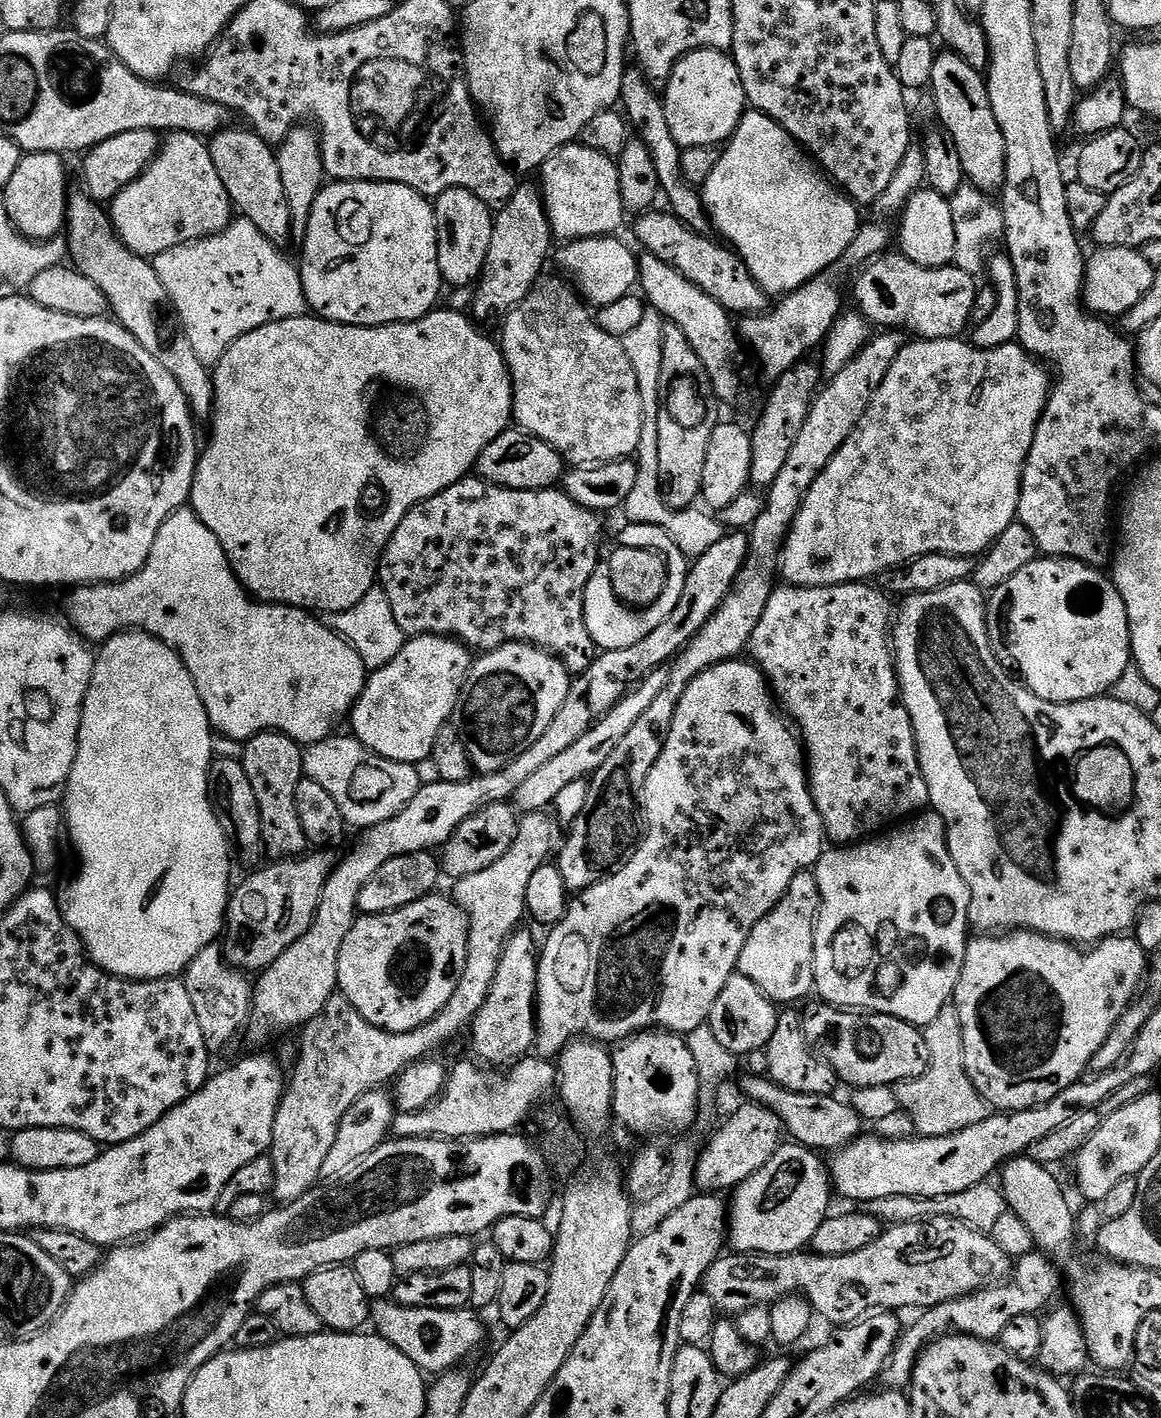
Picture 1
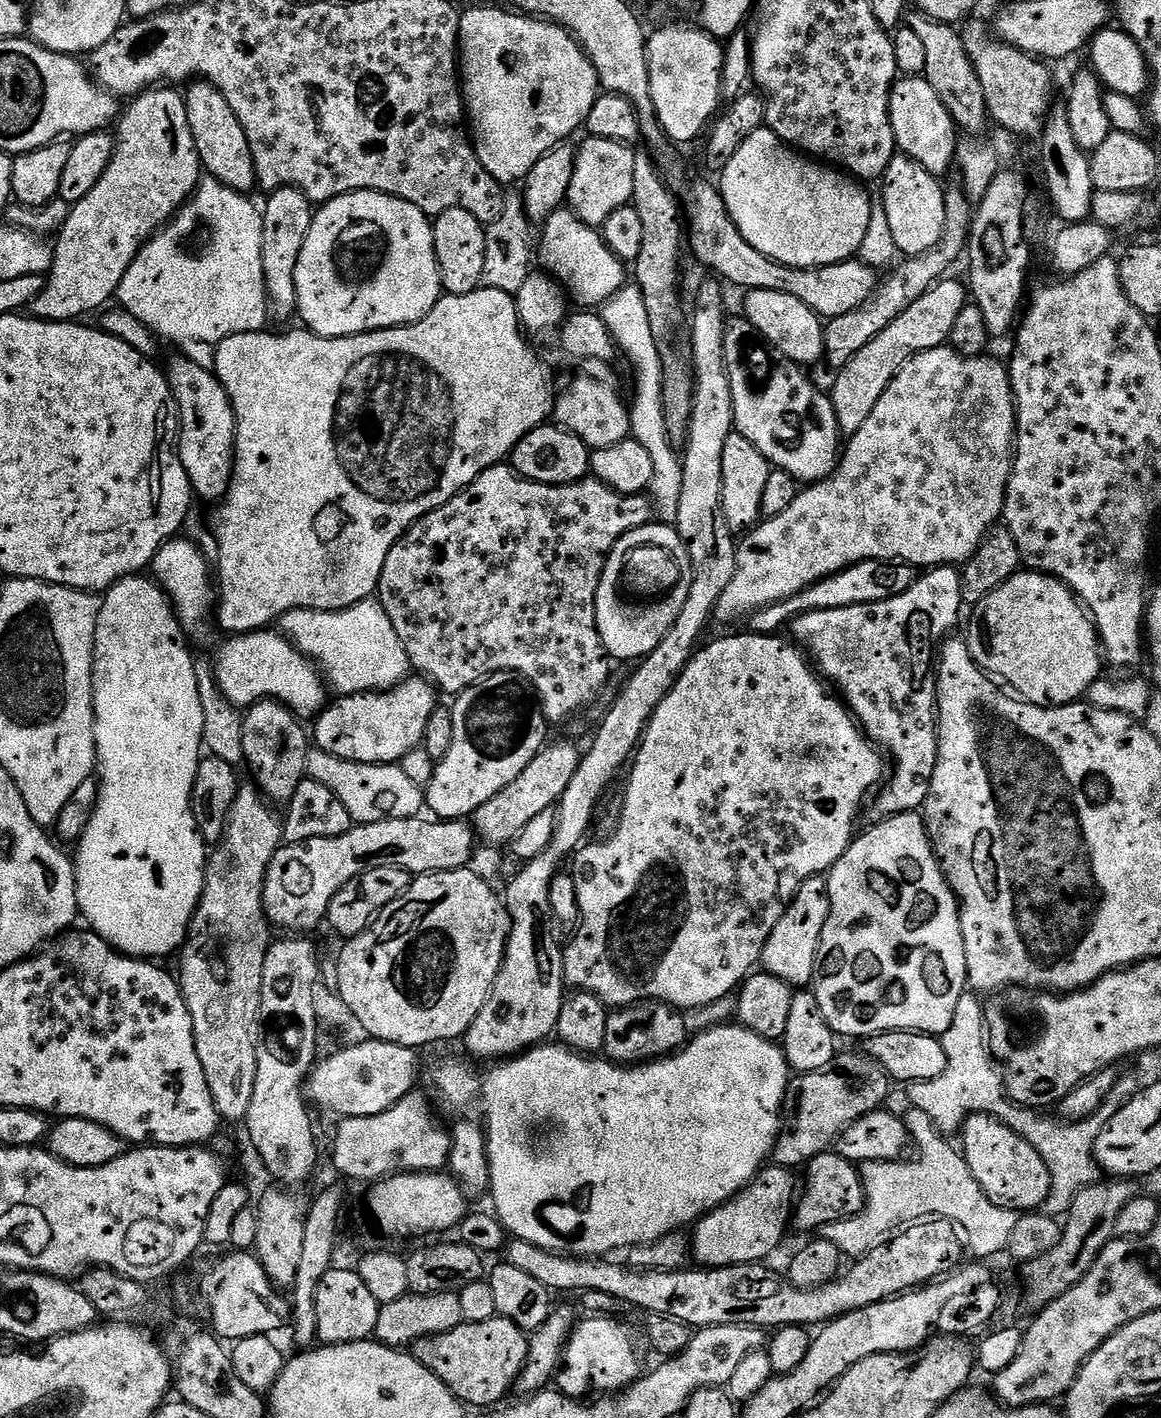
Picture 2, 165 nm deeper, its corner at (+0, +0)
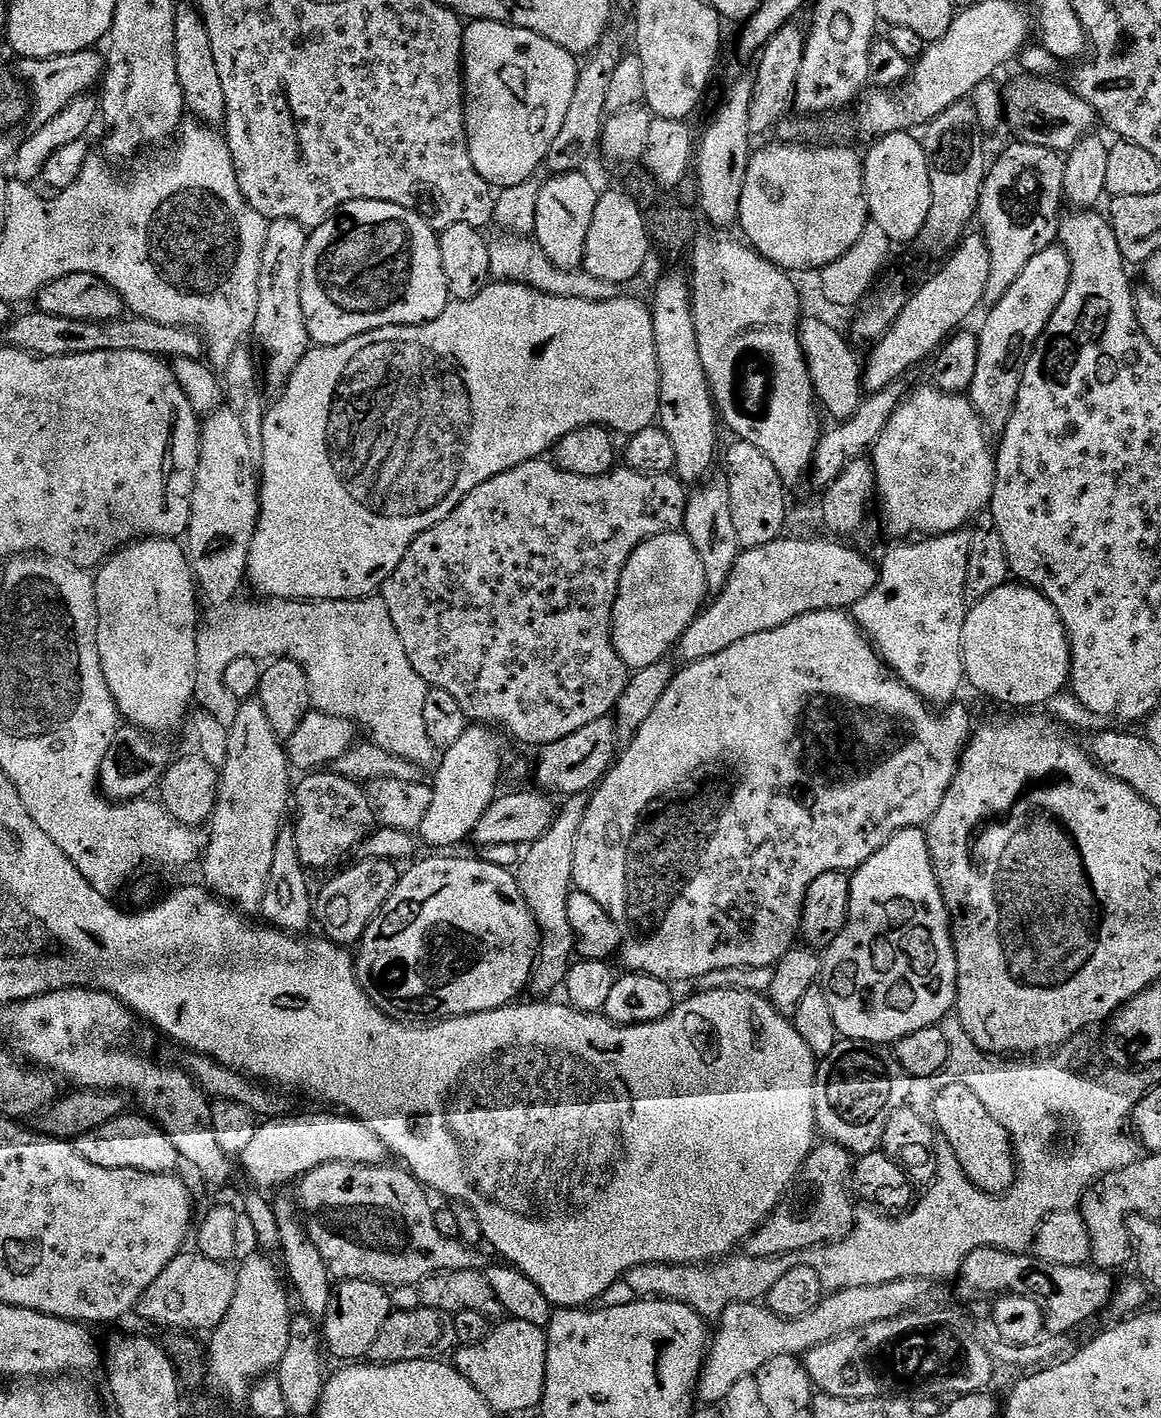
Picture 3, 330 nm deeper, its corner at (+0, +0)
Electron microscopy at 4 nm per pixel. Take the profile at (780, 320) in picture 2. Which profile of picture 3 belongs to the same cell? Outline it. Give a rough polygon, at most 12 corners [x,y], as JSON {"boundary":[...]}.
{"boundary":[[805,315],[800,345],[819,407],[851,420],[862,364],[832,324]]}

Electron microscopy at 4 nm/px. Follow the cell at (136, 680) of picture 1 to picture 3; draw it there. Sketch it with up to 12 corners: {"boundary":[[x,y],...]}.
{"boundary":[[172,538],[99,565],[116,711],[176,728],[196,691],[192,565]]}

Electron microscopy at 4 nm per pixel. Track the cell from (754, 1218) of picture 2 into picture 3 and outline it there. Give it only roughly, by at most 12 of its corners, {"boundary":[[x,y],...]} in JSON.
{"boundary":[[820,1142],[746,1241],[770,1258],[846,1237],[854,1157]]}

